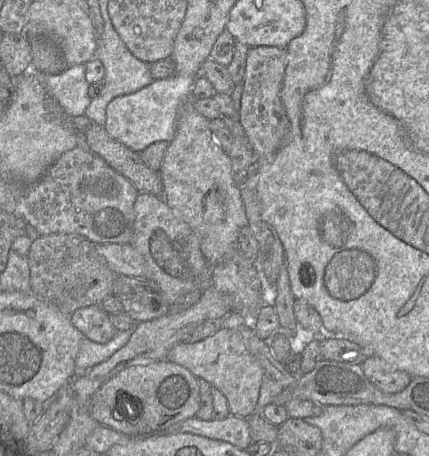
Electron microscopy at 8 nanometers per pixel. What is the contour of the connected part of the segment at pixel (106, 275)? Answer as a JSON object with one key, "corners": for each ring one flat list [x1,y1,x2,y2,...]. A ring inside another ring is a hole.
{"corners":[[56,233,40,236,32,241,27,259,31,293,53,304,65,314,72,314,82,307,99,305,104,298,113,295,113,282,117,274,109,268,105,258,99,253,98,244,81,235]]}

